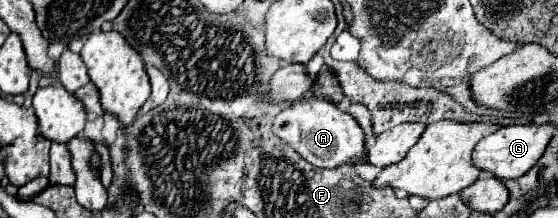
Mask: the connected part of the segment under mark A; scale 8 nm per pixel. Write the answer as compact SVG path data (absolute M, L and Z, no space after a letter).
M303 100L295 106L277 114L273 132L289 142L309 164L321 168L339 168L343 164L351 164L351 160L367 160L367 146L365 146L365 132L355 122L355 118L347 112L341 112L329 100Z

